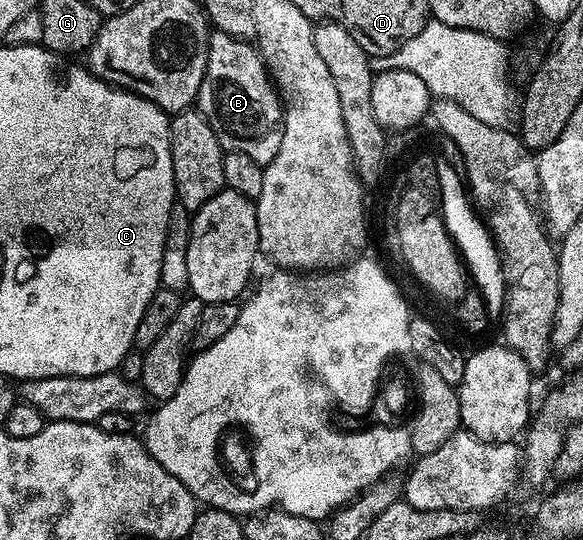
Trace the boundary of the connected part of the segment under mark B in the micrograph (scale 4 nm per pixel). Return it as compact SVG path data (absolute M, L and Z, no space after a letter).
M211 33L206 78L198 89L196 106L227 147L252 156L263 168L276 156L282 139L284 111L270 72L249 41Z

